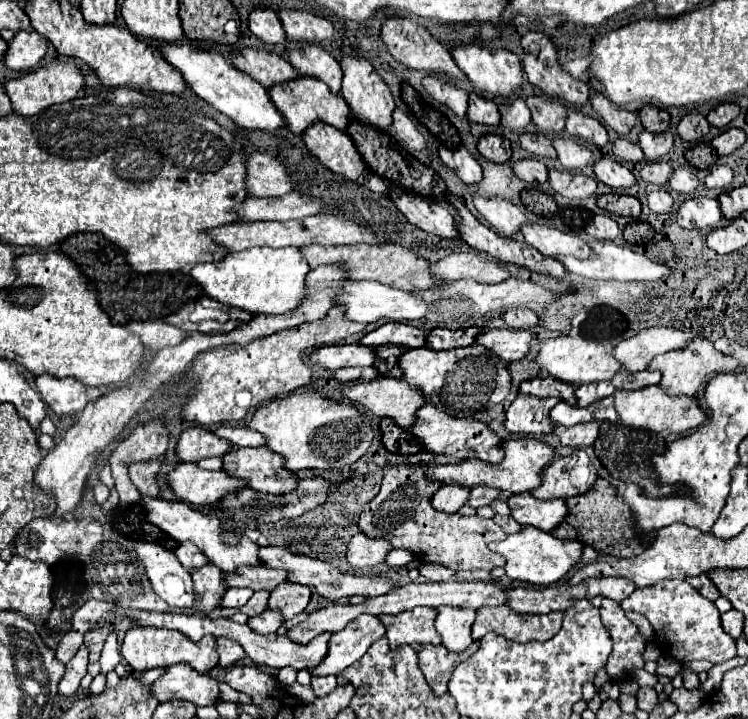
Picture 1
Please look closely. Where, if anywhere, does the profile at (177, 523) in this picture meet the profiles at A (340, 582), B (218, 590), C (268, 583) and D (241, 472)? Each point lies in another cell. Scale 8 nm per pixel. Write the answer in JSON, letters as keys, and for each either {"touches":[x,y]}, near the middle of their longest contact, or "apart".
{"A":{"touches":[259,557]},"B":{"touches":[217,567]},"C":{"touches":[241,568]},"D":"apart"}

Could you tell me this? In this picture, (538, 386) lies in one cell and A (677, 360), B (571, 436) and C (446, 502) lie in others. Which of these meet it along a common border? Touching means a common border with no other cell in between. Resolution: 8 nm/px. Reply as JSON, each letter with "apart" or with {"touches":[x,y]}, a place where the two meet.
{"A":"apart","B":"apart","C":"apart"}

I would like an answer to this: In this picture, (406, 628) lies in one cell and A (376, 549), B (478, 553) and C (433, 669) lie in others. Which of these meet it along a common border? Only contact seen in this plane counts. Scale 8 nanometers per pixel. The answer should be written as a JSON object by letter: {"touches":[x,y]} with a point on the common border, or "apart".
{"A":"apart","B":"apart","C":{"touches":[432,644]}}

